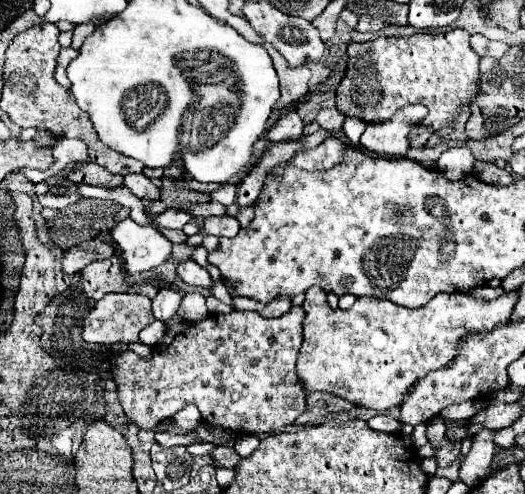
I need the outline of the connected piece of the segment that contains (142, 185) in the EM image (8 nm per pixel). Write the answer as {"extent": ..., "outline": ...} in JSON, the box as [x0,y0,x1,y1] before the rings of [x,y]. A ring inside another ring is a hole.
{"extent":[124,173,160,201],"outline":[[[144,173],[126,175],[124,177],[124,185],[140,199],[148,199],[148,201],[158,201],[160,199],[160,189]]]}

